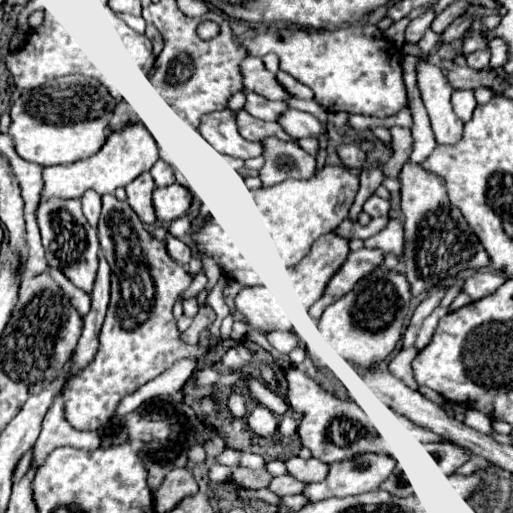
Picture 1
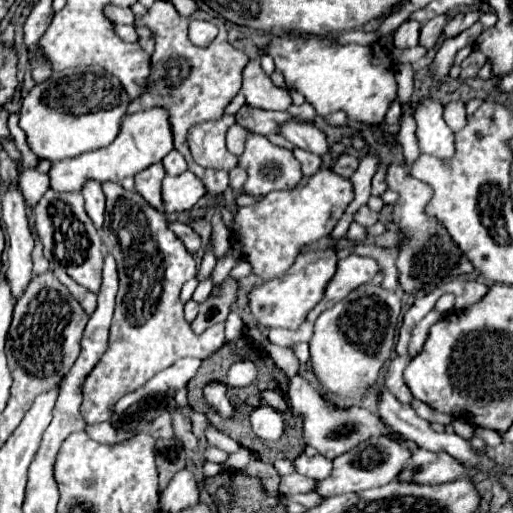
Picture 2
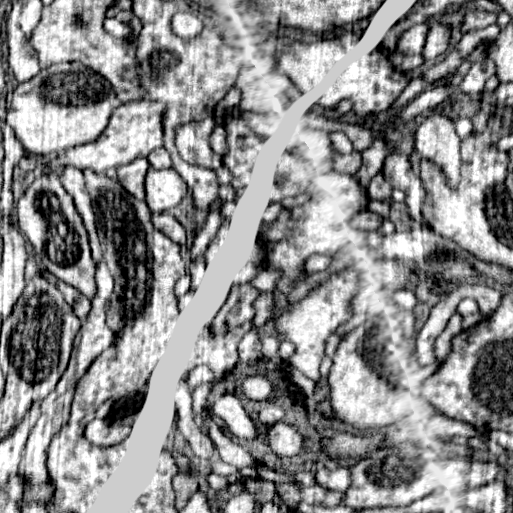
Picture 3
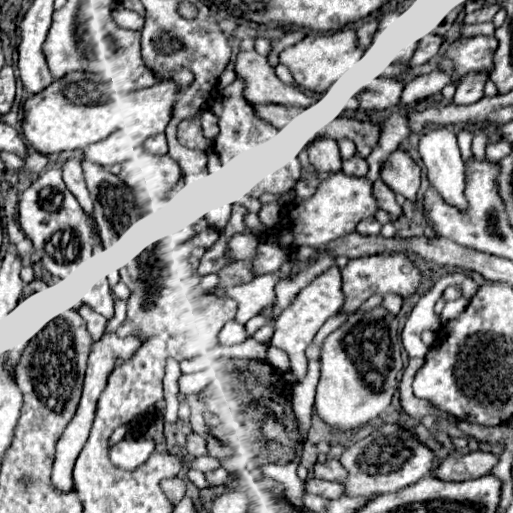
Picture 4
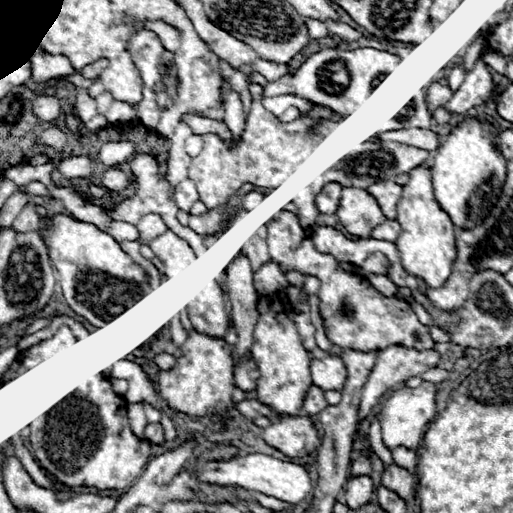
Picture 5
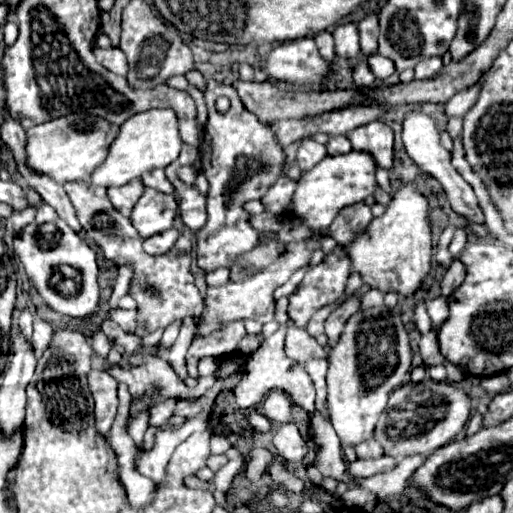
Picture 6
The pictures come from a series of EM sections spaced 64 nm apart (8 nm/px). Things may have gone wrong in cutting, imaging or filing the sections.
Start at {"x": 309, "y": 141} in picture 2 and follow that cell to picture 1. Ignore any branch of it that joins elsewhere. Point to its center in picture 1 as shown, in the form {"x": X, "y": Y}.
{"x": 297, "y": 124}

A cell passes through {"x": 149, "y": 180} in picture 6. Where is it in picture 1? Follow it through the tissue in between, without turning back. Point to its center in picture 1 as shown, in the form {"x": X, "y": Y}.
{"x": 163, "y": 174}

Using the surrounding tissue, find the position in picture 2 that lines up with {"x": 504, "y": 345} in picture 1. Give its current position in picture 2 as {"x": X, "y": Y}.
{"x": 493, "y": 354}

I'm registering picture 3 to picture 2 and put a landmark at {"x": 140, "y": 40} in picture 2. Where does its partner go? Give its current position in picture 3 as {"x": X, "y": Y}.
{"x": 124, "y": 34}

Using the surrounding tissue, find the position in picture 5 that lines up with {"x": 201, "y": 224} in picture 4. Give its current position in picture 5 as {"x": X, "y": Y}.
{"x": 321, "y": 224}

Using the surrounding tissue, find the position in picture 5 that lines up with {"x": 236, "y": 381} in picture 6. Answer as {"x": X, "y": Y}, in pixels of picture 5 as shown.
{"x": 161, "y": 161}

